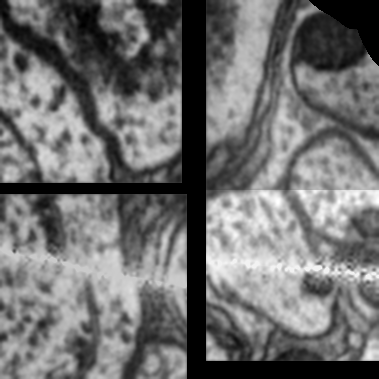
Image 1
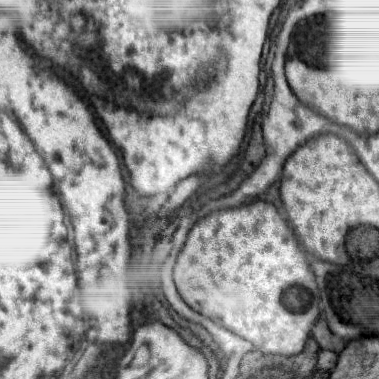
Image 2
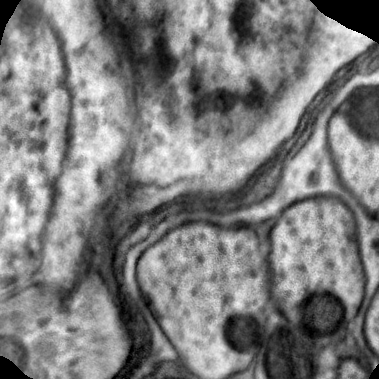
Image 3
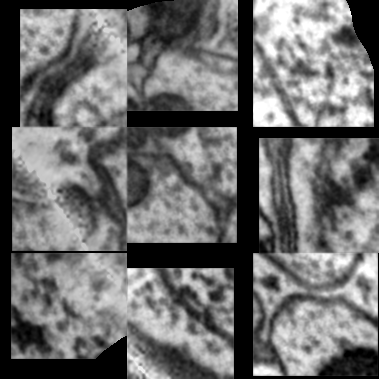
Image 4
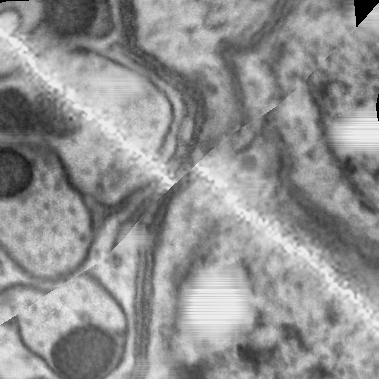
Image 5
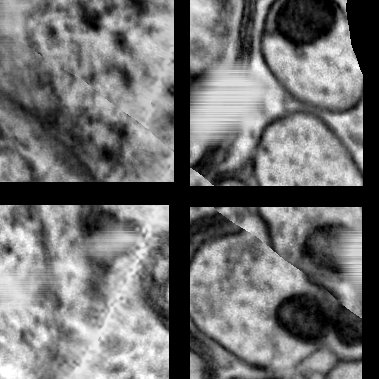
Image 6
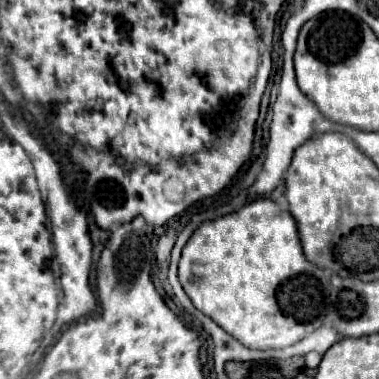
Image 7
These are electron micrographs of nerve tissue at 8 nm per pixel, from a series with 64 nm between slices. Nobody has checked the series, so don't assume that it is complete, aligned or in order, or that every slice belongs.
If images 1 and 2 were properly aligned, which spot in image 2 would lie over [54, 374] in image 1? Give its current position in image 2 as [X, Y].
[48, 369]

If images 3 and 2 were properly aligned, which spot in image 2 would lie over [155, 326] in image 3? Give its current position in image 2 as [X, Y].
[218, 328]

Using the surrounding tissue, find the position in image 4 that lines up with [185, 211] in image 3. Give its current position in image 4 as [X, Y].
[77, 57]

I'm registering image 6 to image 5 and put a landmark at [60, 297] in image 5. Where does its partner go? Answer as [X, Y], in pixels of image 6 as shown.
[321, 76]

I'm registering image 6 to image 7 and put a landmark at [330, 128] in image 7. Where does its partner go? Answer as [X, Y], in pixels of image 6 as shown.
[300, 107]

